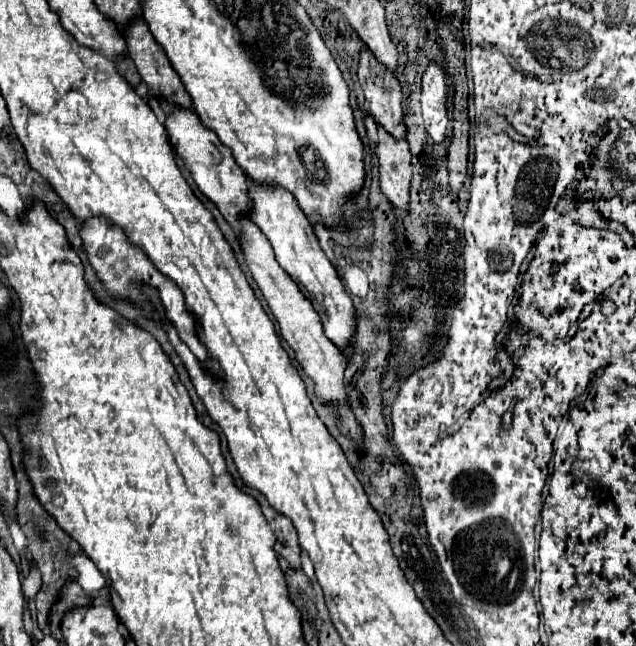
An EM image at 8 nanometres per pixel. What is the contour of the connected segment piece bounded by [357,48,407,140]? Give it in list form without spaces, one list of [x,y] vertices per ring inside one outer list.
[[[369,48],[361,50],[357,76],[373,120],[383,126],[393,138],[405,138],[407,128],[401,108],[401,84],[387,68],[383,68],[383,64],[377,62],[377,58],[373,58]]]

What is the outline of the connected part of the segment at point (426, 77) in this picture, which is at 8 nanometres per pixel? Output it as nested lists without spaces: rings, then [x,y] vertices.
[[[429,62],[421,80],[421,108],[425,130],[435,144],[447,138],[449,118],[447,118],[447,76],[439,64]]]

